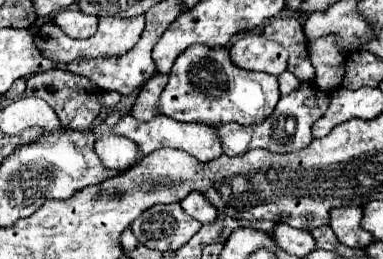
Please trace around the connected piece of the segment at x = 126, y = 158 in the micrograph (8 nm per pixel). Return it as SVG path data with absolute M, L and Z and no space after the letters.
M112 113L106 119L106 123L92 129L98 137L96 153L102 159L102 163L106 163L106 167L110 167L110 169L126 169L136 161L136 155L138 155L138 147L134 143L130 143L130 139L112 135L112 125L120 117L122 117L120 113Z

